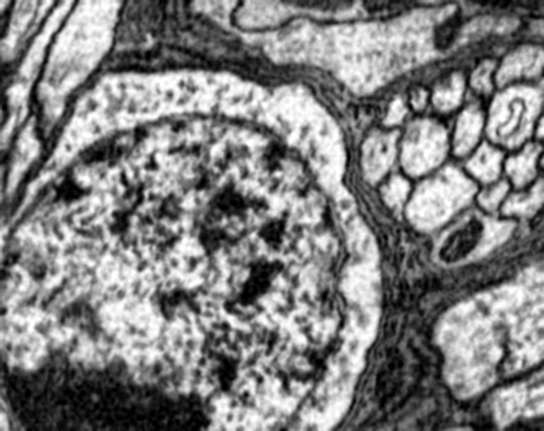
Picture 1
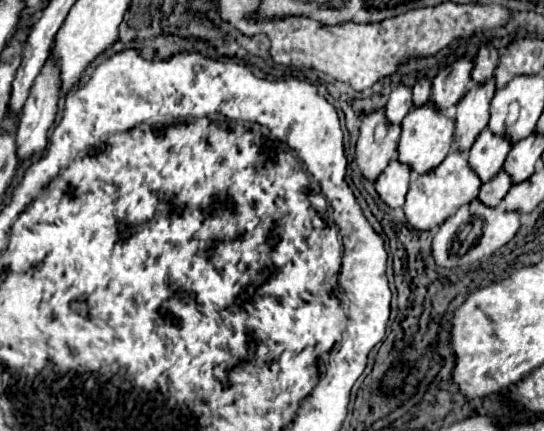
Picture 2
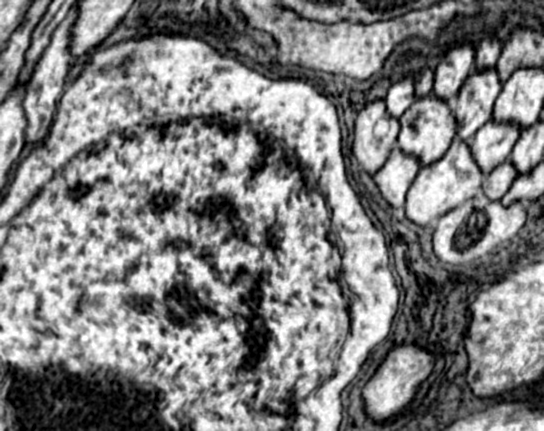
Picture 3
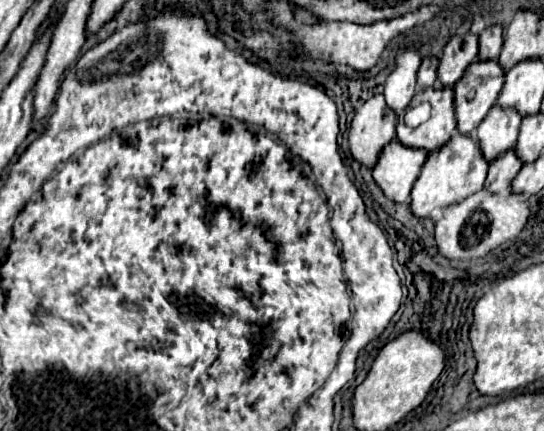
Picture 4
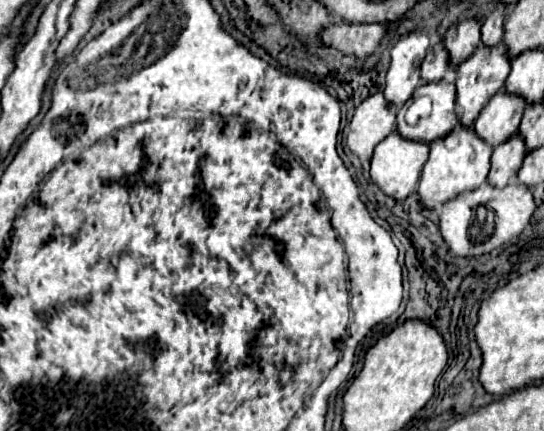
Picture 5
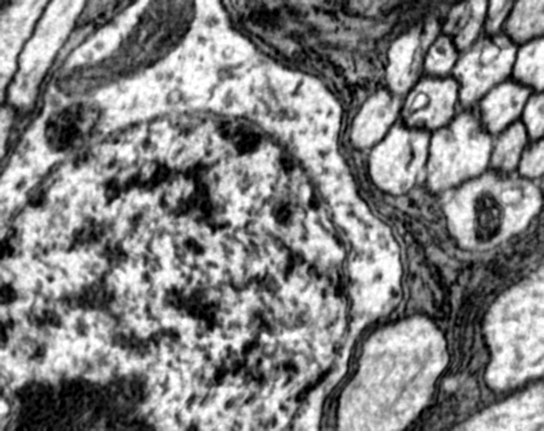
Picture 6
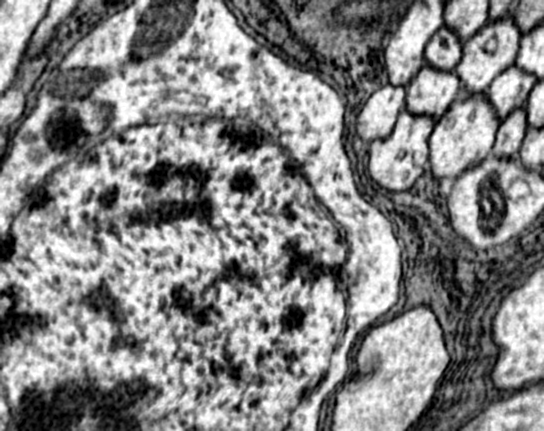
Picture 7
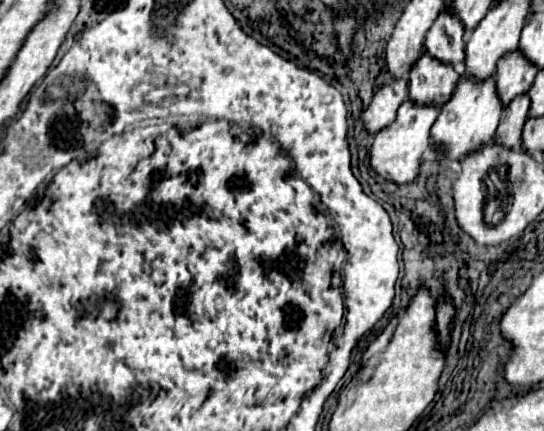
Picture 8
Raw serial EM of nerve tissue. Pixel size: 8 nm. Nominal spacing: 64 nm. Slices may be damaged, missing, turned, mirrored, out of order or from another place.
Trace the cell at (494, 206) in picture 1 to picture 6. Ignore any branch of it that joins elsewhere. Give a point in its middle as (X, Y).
(508, 149)

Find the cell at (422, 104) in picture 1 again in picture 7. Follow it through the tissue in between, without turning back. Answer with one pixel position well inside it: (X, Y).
(443, 53)

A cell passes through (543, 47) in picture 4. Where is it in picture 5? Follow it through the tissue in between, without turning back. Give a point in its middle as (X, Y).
(531, 24)

